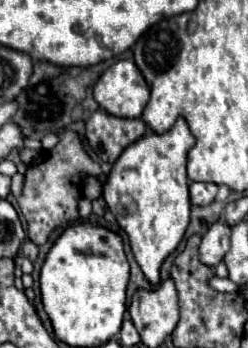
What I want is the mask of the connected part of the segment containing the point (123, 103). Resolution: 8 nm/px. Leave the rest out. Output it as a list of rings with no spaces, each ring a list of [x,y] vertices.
[[[121,59],[99,77],[93,87],[93,97],[113,117],[141,117],[149,101],[149,87],[137,65]]]

